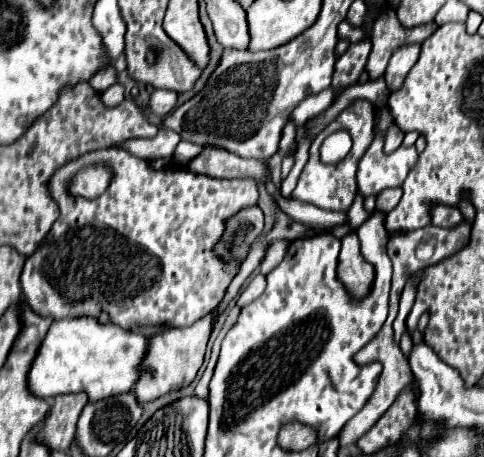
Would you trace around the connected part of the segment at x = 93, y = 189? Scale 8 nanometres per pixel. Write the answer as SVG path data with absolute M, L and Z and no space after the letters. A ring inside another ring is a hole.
M97 164L97 166L83 168L73 178L71 192L85 196L85 198L97 198L97 196L101 196L101 192L105 192L107 186L109 186L109 172L105 172L105 168L101 168L101 164Z

